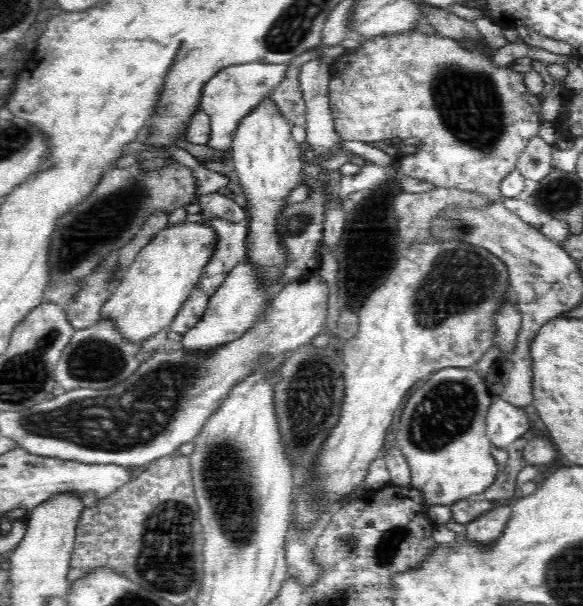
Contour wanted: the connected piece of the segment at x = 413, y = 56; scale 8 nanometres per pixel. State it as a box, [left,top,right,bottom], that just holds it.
[329,32,540,204]

